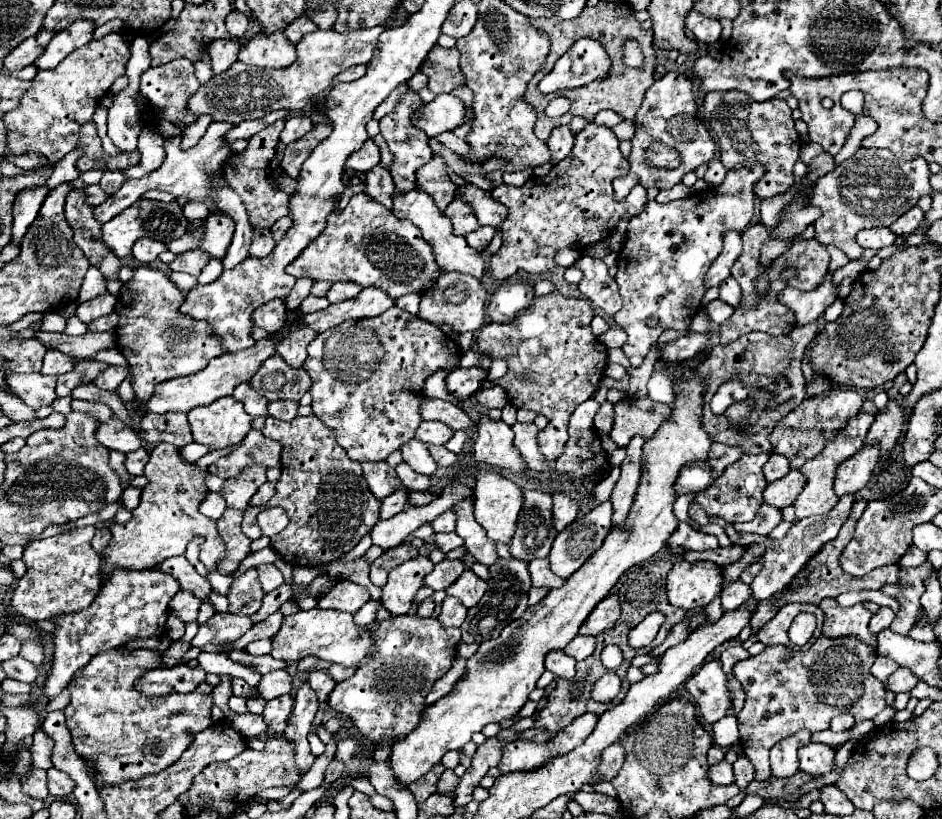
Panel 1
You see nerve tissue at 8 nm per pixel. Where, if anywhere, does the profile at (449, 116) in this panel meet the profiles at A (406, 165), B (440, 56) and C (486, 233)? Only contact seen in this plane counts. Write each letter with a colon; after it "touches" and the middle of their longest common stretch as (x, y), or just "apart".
A: touches (416, 125)
B: touches (443, 93)
C: apart

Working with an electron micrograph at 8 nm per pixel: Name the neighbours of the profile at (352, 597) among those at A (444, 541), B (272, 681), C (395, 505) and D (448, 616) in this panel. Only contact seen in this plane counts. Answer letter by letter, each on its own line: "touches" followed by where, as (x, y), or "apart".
A: apart
B: apart
C: apart
D: apart

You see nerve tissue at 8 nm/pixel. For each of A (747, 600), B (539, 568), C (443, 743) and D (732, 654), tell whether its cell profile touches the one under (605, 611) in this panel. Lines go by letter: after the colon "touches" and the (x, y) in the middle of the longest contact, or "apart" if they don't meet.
A: apart
B: apart
C: touches (591, 611)
D: apart

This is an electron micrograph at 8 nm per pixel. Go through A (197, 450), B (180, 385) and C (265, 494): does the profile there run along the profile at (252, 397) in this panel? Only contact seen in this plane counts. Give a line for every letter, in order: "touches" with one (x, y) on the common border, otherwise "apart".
A: apart
B: touches (238, 385)
C: apart

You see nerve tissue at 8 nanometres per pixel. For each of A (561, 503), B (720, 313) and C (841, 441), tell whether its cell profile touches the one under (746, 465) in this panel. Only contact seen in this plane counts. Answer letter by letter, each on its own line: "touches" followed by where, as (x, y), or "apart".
A: apart
B: apart
C: apart

